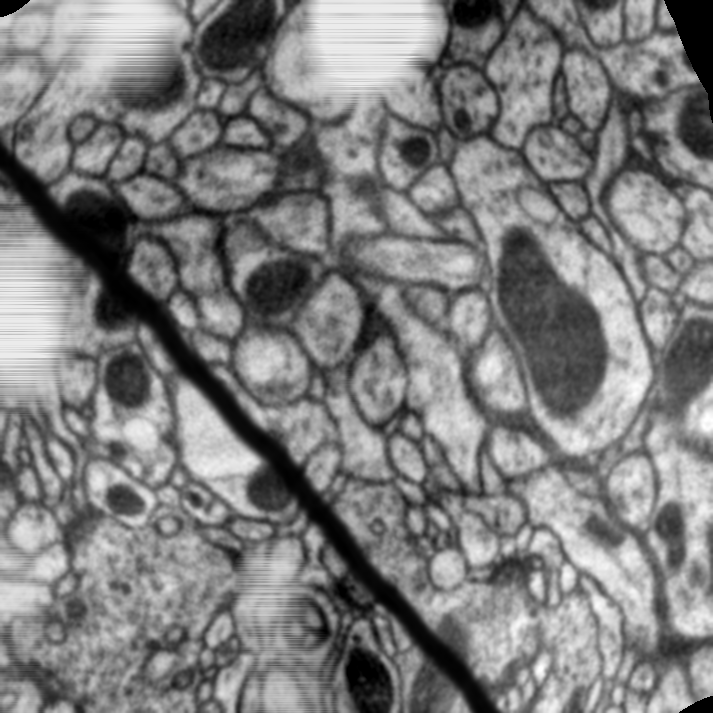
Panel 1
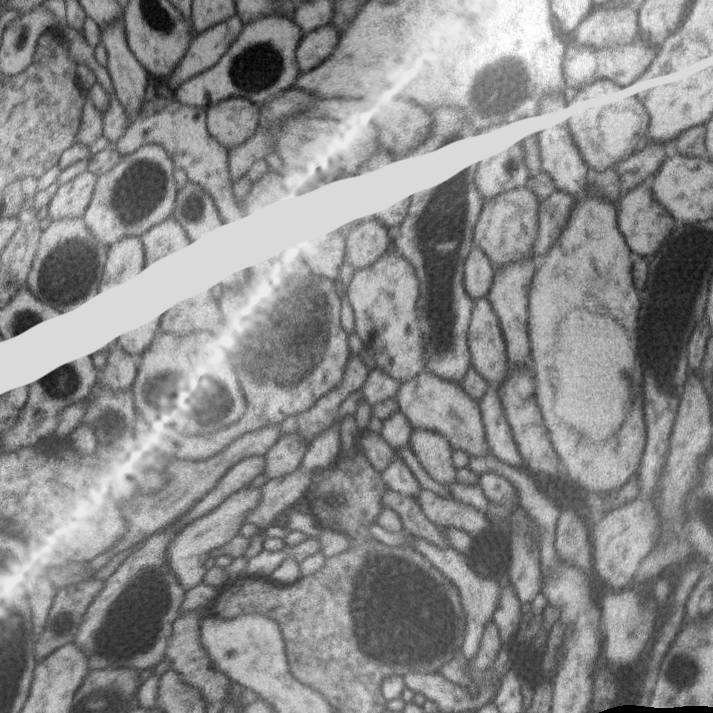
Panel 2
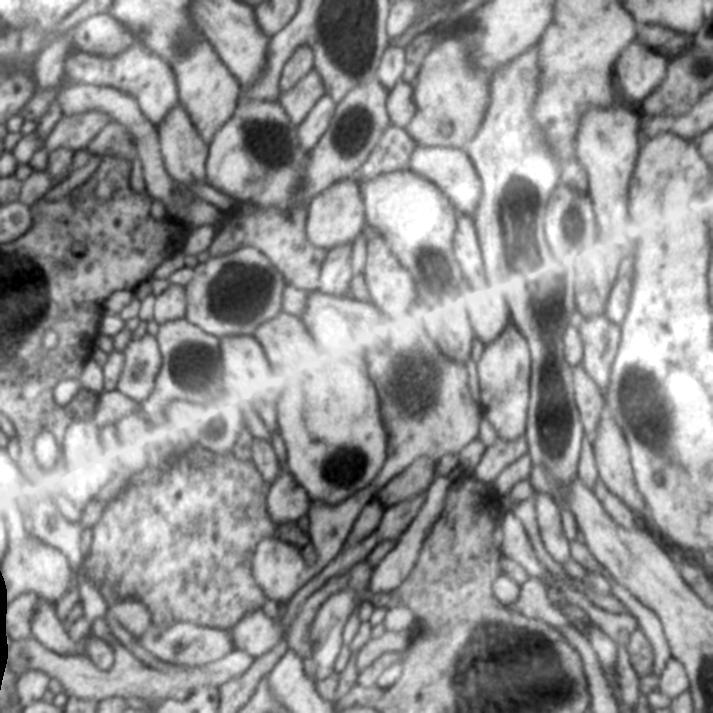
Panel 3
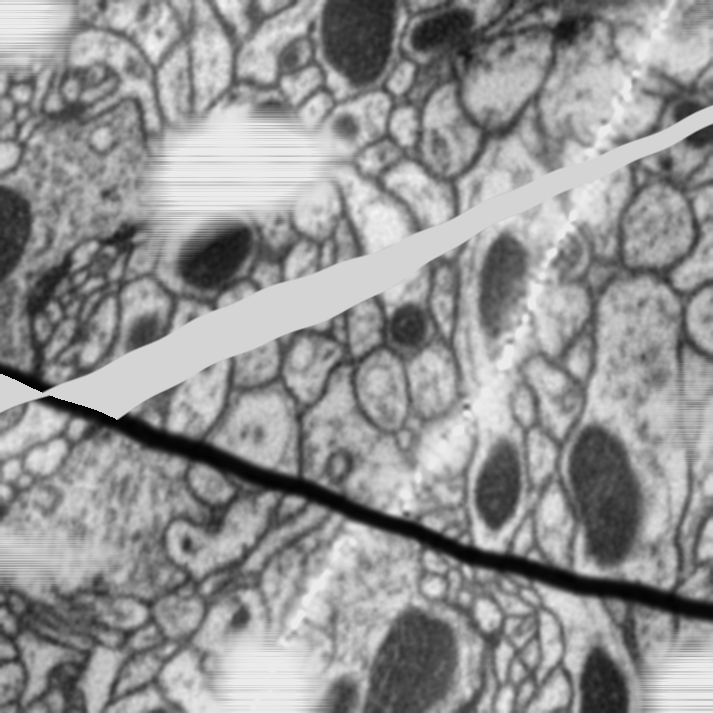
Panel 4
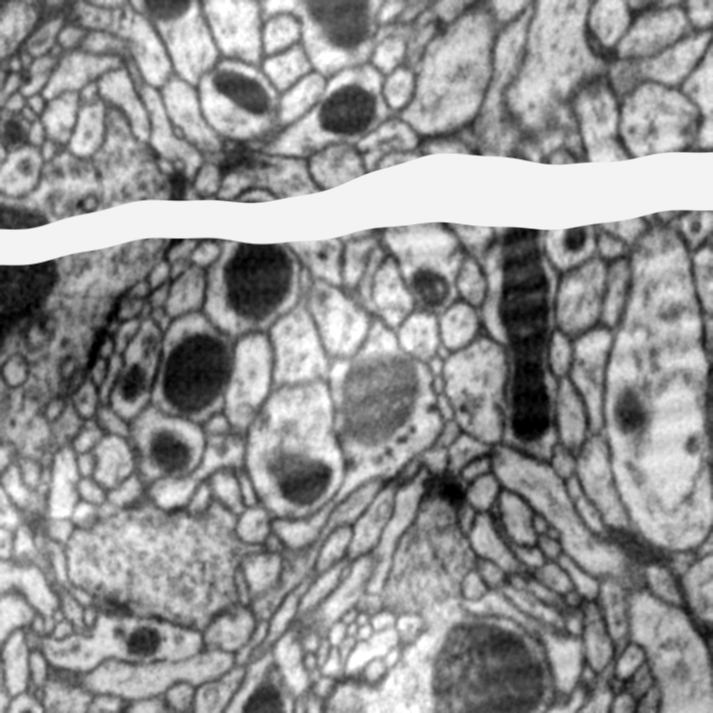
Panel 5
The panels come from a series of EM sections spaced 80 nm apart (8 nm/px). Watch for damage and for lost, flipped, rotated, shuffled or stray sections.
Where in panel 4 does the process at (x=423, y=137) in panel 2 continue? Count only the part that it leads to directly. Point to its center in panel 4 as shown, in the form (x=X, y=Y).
(x=434, y=202)

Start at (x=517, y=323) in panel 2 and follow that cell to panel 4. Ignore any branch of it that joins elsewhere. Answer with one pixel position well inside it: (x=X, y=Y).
(x=560, y=403)

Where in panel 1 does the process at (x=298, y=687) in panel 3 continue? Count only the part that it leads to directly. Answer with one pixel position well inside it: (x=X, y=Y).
(x=283, y=696)

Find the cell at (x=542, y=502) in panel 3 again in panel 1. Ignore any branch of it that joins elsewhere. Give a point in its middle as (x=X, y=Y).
(x=480, y=545)

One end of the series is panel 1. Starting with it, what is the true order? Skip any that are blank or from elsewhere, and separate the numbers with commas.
1, 4, 3, 5, 2

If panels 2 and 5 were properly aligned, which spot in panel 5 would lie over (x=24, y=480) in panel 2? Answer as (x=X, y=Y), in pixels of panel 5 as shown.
(x=145, y=559)

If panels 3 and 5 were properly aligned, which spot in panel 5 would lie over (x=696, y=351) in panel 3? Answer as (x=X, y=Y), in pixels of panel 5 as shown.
(x=688, y=355)

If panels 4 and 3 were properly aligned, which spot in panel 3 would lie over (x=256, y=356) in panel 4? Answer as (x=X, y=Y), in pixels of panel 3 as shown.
(x=283, y=339)

